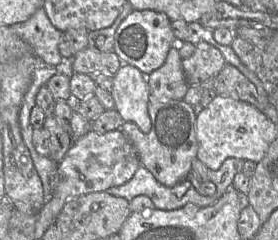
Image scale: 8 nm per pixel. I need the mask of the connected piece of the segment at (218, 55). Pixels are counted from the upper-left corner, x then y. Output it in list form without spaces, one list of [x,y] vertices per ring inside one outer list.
[[[199,42],[194,53],[182,60],[182,67],[189,86],[195,86],[214,78],[225,63],[223,54],[216,47],[207,42]]]

